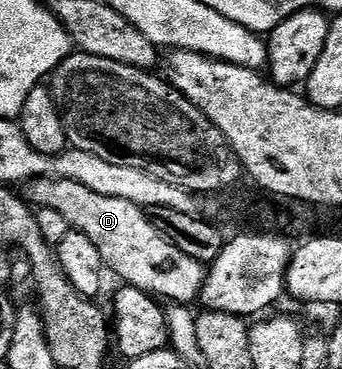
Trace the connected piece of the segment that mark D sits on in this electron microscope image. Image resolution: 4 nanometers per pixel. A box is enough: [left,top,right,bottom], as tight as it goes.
[25,177,206,306]

